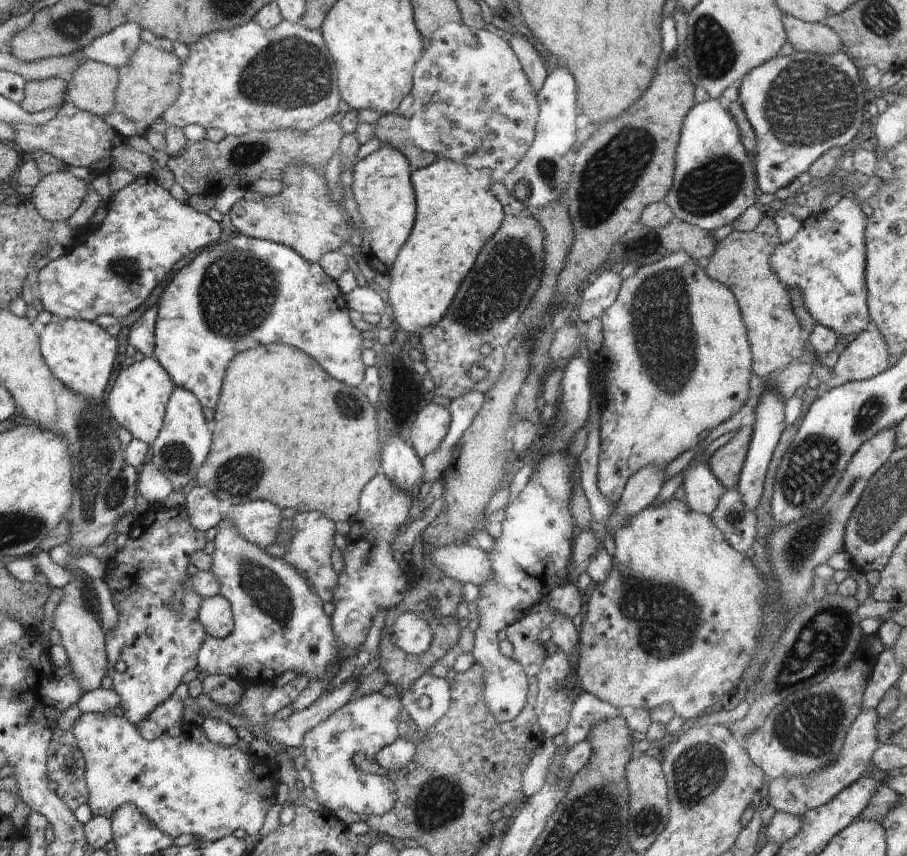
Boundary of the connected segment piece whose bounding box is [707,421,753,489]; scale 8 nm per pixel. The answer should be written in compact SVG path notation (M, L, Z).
M746 421L740 425L735 436L727 444L720 447L707 458L707 464L712 474L726 489L738 484L739 476L747 457L752 433L752 425Z

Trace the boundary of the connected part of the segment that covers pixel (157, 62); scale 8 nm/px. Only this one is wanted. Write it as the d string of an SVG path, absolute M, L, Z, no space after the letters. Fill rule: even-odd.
M141 42L127 66L116 70L119 85L115 92L115 110L135 122L138 134L144 135L145 131L154 122L160 121L166 110L176 102L181 91L181 62L173 53Z

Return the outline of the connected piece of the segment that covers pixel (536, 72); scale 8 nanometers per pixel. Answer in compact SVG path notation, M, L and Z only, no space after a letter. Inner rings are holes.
M512 34L508 42L510 48L518 57L524 74L526 74L527 79L537 94L547 77L546 67L544 67L542 58L532 48L532 44L526 38L522 38L521 35Z

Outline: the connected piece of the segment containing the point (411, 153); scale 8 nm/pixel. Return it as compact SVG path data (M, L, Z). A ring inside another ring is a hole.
M398 112L388 113L378 119L375 136L382 144L398 149L408 159L412 170L430 166L440 158L437 154L422 150L412 140L408 119Z

